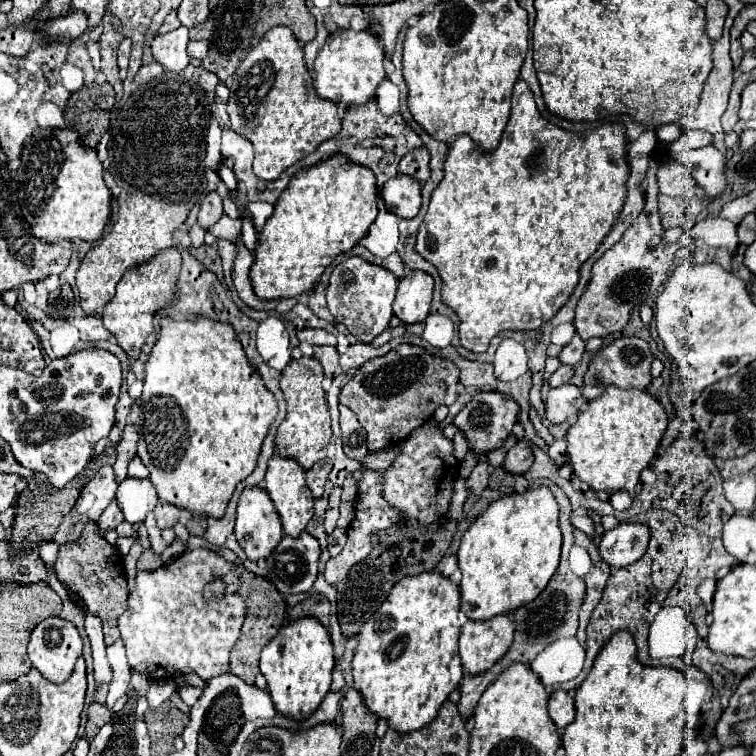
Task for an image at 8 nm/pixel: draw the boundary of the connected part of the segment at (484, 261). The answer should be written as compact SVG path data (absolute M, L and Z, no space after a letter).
M517 80L513 88L513 98L511 98L511 116L509 122L503 130L503 136L499 140L499 146L491 152L483 152L479 146L471 140L471 136L457 136L455 142L451 144L445 160L445 176L439 182L439 186L431 194L429 210L419 226L417 232L417 252L425 256L431 264L437 266L439 276L443 280L443 296L441 300L451 306L461 324L459 324L459 338L461 344L473 352L485 352L489 348L489 342L493 336L497 336L503 330L537 330L543 322L551 320L561 306L569 300L573 294L577 282L579 282L579 268L581 264L595 254L595 250L601 246L605 236L613 230L613 224L617 222L617 216L621 214L621 208L625 204L625 192L627 192L627 180L629 180L629 162L627 162L627 136L625 136L625 126L621 122L611 122L603 124L597 130L587 130L587 132L569 132L559 126L553 126L545 118L541 118L533 92L529 90L525 80Z

